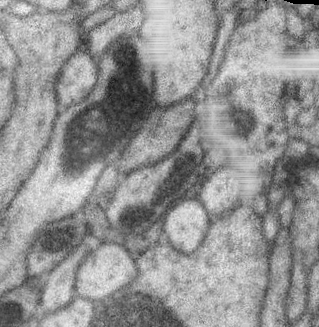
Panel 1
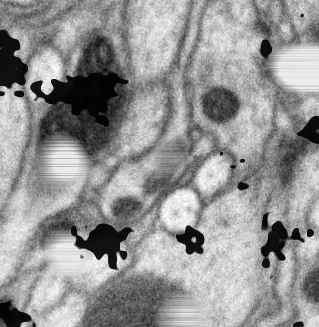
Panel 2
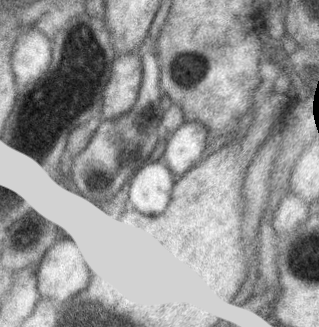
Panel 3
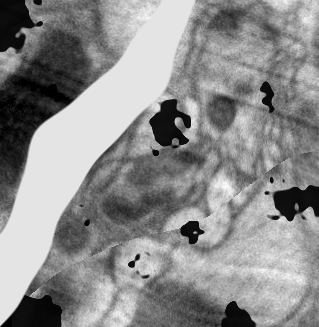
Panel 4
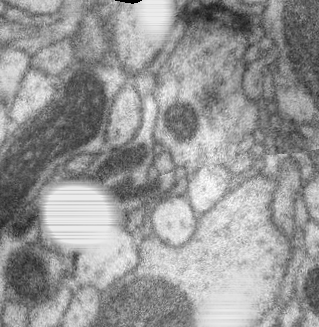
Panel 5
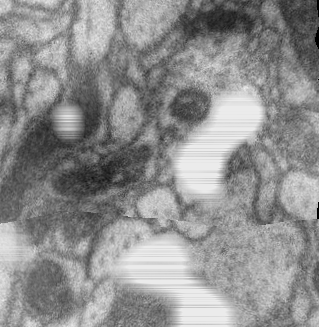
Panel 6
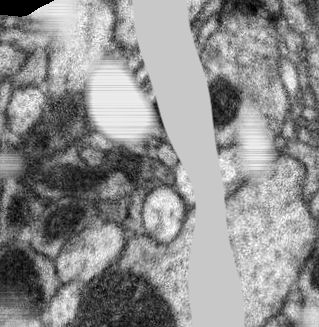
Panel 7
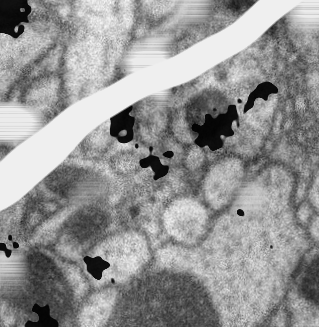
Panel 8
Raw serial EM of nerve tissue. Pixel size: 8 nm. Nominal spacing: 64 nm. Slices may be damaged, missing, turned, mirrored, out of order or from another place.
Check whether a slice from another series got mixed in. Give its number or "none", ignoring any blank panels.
none

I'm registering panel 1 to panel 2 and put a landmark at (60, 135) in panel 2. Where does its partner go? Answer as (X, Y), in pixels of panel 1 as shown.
(84, 138)

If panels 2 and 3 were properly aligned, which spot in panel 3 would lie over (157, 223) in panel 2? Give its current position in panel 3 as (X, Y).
(128, 203)

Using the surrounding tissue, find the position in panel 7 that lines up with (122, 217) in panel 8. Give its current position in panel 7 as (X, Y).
(106, 208)

